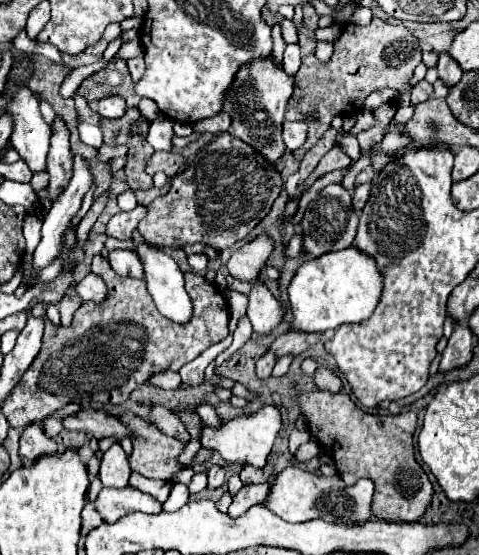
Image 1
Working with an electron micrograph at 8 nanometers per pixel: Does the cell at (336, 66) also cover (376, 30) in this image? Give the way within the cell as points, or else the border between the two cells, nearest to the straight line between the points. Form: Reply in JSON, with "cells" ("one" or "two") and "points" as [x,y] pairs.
{"cells":"one","points":[[339,63]]}

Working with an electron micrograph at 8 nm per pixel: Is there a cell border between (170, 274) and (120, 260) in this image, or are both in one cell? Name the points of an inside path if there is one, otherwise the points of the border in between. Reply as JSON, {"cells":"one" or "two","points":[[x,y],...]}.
{"cells":"two","points":[[136,251],[144,267],[144,279]]}

